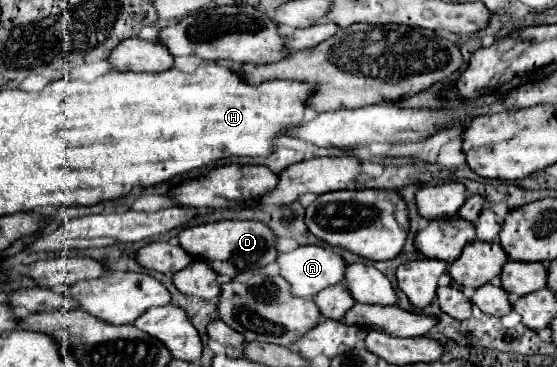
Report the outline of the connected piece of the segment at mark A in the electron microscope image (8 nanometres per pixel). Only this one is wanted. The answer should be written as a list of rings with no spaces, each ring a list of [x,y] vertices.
[[[300,246],[276,260],[280,276],[292,286],[292,294],[314,298],[320,290],[334,286],[346,276],[346,260],[322,246]]]

